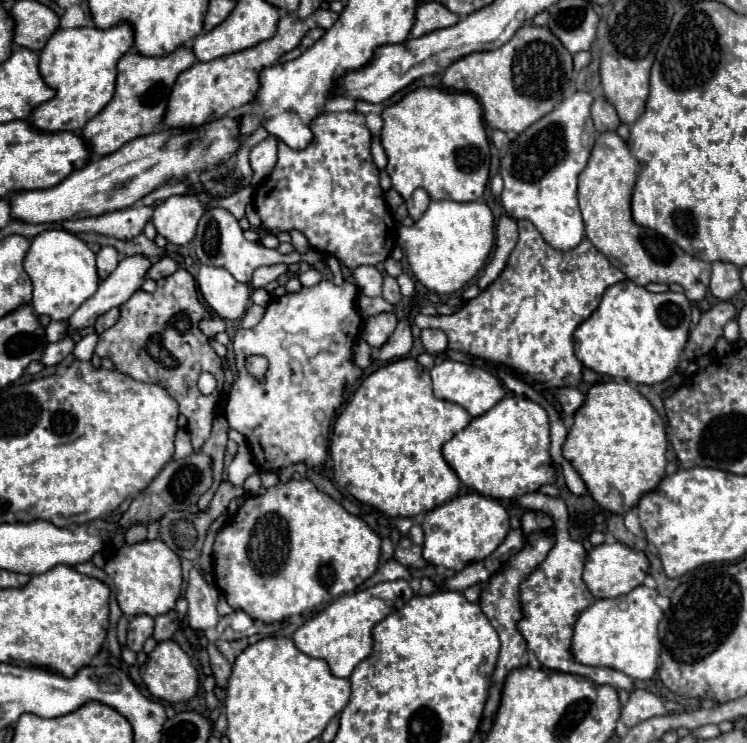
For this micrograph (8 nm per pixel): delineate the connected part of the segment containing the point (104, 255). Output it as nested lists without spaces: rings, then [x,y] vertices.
[[[103,246],[97,254],[97,272],[99,272],[99,278],[105,280],[119,264],[119,252],[111,246]]]

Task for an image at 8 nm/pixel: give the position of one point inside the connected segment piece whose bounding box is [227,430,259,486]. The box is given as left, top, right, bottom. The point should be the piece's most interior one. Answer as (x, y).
(242, 467)

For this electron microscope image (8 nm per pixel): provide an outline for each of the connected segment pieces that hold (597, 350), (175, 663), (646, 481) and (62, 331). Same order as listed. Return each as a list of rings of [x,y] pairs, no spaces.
[[[631,280],[609,286],[599,308],[575,330],[575,356],[597,374],[635,384],[661,384],[675,372],[687,344],[691,302],[685,294],[653,294]]]
[[[165,640],[147,656],[143,682],[149,692],[167,702],[183,702],[197,694],[199,674],[175,640]]]
[[[613,380],[589,388],[563,444],[565,460],[581,474],[591,496],[615,514],[627,512],[645,492],[657,488],[667,466],[665,452],[667,436],[661,416],[631,384]]]
[[[68,320],[51,321],[45,329],[45,335],[49,343],[55,343],[66,335]]]

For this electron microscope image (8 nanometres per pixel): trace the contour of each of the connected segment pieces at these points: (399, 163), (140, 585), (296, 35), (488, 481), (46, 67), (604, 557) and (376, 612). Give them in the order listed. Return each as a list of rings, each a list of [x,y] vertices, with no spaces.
[[[423,86],[405,94],[397,104],[387,106],[381,118],[385,124],[383,124],[380,139],[389,158],[389,164],[385,170],[391,176],[393,188],[405,200],[413,194],[415,188],[427,190],[431,200],[471,202],[483,196],[487,178],[489,178],[491,152],[489,152],[489,142],[483,126],[483,110],[473,94]]]
[[[143,540],[137,544],[123,544],[113,558],[107,560],[105,568],[107,576],[113,580],[117,588],[117,602],[125,616],[149,614],[159,616],[175,608],[175,600],[181,592],[181,564],[179,556],[163,542],[163,540]]]
[[[321,8],[315,10],[305,20],[287,14],[279,20],[277,32],[273,38],[269,38],[253,48],[247,48],[247,50],[241,50],[241,52],[235,52],[235,54],[229,54],[223,58],[215,58],[209,62],[195,62],[191,68],[187,68],[185,72],[179,74],[175,88],[169,96],[167,116],[163,122],[171,128],[197,128],[199,124],[207,124],[211,120],[217,120],[217,118],[229,114],[231,110],[241,108],[243,104],[251,102],[257,96],[257,90],[261,84],[259,72],[263,68],[273,66],[285,52],[297,48],[307,30],[317,28],[317,26],[327,30],[335,24],[337,18],[339,18],[339,14],[335,14],[333,10],[321,10]]]
[[[507,396],[501,402],[497,402],[489,412],[473,418],[467,428],[463,428],[451,440],[445,442],[443,458],[467,488],[473,488],[475,492],[497,500],[521,498],[525,494],[537,492],[545,484],[555,484],[557,480],[557,468],[549,456],[547,412],[537,402],[523,396]]]
[[[119,22],[107,30],[101,30],[97,26],[83,26],[83,28],[73,28],[73,30],[57,30],[55,36],[47,42],[47,46],[41,50],[41,62],[39,70],[47,86],[51,86],[57,94],[47,102],[35,108],[31,114],[31,124],[43,132],[59,132],[59,130],[69,130],[69,132],[81,132],[87,120],[97,116],[113,98],[115,92],[115,78],[117,78],[117,62],[119,58],[129,52],[133,46],[133,28],[127,22]]]
[[[605,542],[605,544],[595,546],[587,554],[583,580],[595,598],[615,598],[615,596],[623,596],[623,594],[631,592],[635,586],[643,584],[647,570],[649,570],[649,560],[643,552],[635,552],[621,542],[613,542],[613,544]]]
[[[405,580],[381,582],[353,594],[343,594],[335,598],[331,604],[327,604],[319,614],[303,622],[293,634],[293,642],[307,656],[327,660],[335,676],[349,678],[353,668],[371,654],[371,648],[373,648],[371,628],[383,618],[387,618],[391,612],[403,608],[411,600],[411,596],[413,596],[413,590]]]

